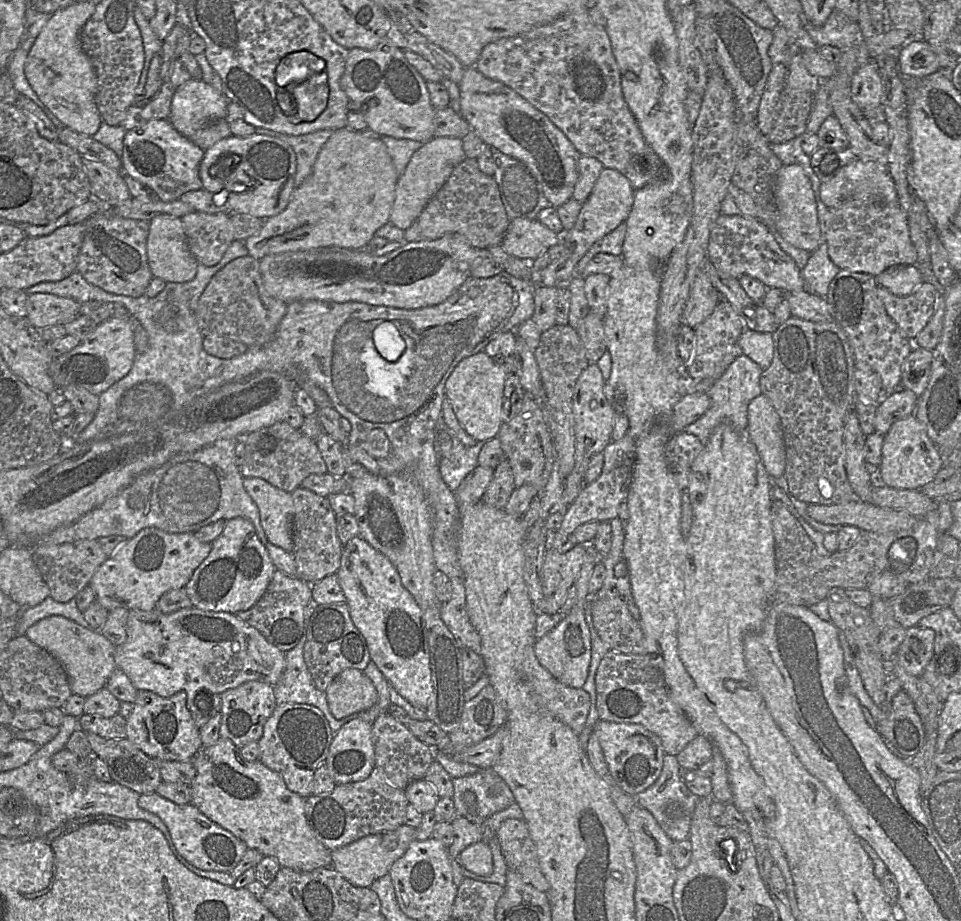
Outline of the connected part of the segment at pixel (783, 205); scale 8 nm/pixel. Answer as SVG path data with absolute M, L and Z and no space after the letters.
M798 164L783 165L777 172L774 187L777 219L774 231L792 246L809 253L823 242L817 202L809 178Z

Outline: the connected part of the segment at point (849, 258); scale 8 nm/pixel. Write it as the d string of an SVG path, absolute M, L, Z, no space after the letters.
M898 203L829 208L825 241L830 260L842 270L877 277L893 266L917 264L917 251L910 238L908 213Z

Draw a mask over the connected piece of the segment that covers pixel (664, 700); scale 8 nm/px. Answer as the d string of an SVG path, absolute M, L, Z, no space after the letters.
M609 650L597 668L595 689L599 720L644 726L660 738L665 754L677 756L698 735L683 710L671 699L654 655Z

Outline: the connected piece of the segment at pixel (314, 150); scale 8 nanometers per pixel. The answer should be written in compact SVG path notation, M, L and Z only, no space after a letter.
M256 128L255 133L276 137L290 145L296 154L296 187L301 185L311 174L318 154L334 130L323 129L309 134L292 136L264 128Z

